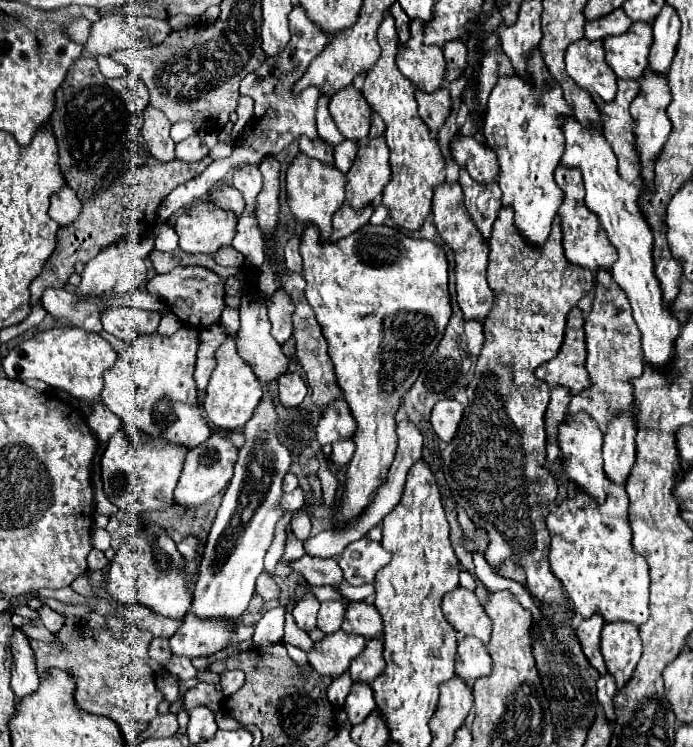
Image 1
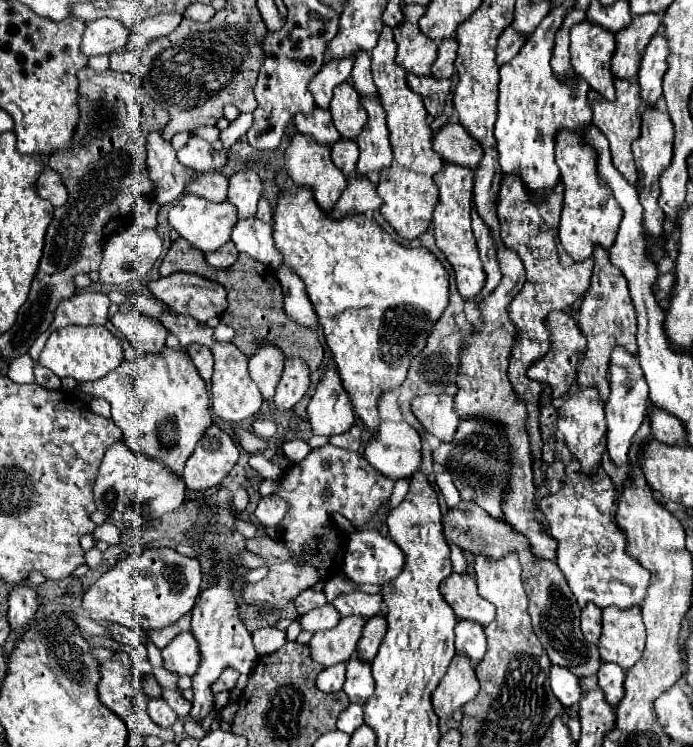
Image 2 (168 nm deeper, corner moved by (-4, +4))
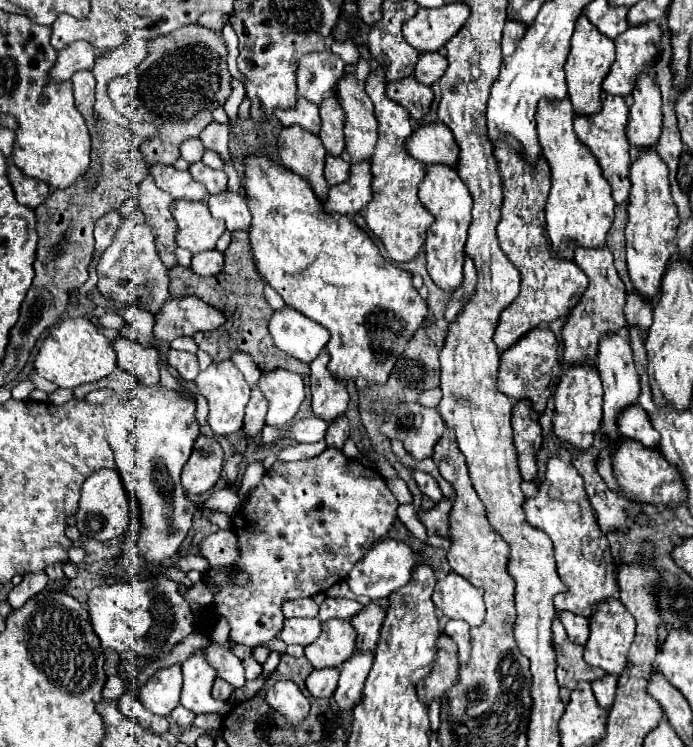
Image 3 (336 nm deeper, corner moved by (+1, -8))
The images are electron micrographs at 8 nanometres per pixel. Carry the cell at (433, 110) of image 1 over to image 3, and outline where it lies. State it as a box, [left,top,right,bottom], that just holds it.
[386,78,434,122]

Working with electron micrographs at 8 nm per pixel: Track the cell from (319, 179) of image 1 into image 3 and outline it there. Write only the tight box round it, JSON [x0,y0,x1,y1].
[278,126,328,202]

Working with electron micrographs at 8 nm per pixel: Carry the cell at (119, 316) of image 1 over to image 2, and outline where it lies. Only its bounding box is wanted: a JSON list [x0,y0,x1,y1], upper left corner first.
[111,314,167,354]

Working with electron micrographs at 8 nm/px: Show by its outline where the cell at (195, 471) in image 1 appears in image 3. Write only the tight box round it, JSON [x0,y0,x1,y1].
[182,434,224,494]

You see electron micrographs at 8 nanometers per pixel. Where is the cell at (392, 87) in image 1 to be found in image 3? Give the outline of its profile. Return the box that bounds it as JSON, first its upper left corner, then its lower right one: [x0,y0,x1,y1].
[364,68,432,262]

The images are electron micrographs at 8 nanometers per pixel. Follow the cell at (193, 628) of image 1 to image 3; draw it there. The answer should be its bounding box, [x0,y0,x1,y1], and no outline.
[140,664,182,716]

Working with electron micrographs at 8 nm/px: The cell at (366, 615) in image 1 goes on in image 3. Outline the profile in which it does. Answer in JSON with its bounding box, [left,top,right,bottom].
[318,598,364,622]

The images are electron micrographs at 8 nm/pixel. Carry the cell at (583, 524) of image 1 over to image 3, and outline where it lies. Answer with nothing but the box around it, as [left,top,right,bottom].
[524,460,618,618]

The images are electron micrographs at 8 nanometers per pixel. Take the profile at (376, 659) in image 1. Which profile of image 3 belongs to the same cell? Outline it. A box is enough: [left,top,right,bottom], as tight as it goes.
[350,604,386,652]

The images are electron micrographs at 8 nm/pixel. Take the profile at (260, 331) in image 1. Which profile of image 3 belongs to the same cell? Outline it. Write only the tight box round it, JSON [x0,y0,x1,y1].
[242,384,268,438]

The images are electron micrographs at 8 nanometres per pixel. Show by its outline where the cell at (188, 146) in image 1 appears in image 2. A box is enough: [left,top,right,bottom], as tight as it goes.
[177,138,227,172]

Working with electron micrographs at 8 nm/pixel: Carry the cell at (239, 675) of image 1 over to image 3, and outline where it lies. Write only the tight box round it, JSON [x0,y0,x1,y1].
[212,678,234,700]

